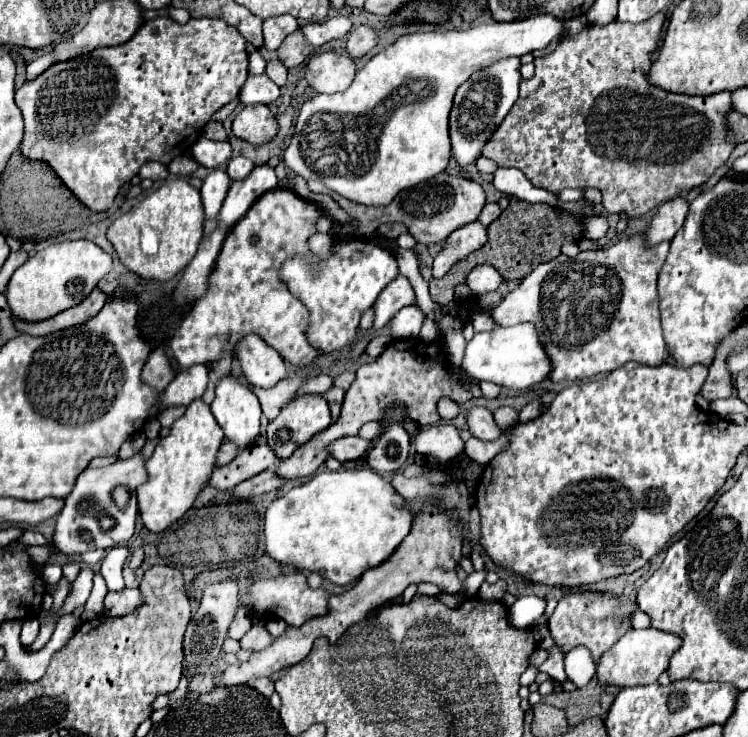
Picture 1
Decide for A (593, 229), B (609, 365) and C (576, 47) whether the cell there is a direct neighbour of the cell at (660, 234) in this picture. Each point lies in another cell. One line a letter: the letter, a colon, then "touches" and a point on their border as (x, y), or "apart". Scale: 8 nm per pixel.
A: apart
B: touches (654, 244)
C: touches (668, 200)

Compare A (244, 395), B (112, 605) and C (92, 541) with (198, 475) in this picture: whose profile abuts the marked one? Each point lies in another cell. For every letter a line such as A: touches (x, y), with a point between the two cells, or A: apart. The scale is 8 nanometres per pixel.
A: touches (217, 422)
B: apart
C: touches (139, 485)

